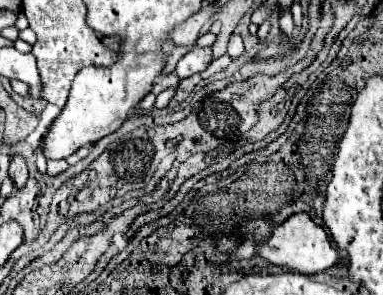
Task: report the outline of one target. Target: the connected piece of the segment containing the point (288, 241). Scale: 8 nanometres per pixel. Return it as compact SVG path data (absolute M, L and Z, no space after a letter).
M295 213L283 225L279 225L273 231L271 239L263 247L259 247L251 241L245 241L245 243L239 245L239 249L233 255L217 255L217 257L211 259L211 263L227 263L229 259L251 259L255 253L259 253L269 263L289 267L291 271L297 271L297 273L303 273L303 275L315 275L319 271L325 271L331 265L335 265L337 259L339 259L339 253L331 245L331 241L327 239L327 233L323 231L323 227L313 223L307 213Z

